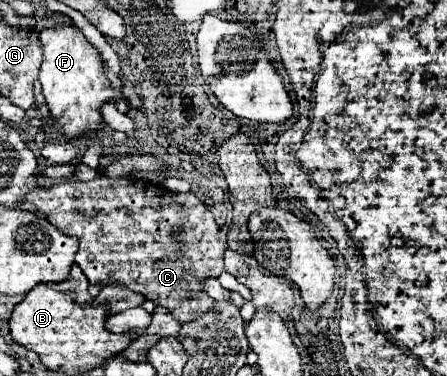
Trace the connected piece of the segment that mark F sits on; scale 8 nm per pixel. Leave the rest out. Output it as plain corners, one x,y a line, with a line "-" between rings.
58,26
56,30
42,30
44,62
40,68
40,84
46,104
50,108
52,126
66,138
80,138
82,134
96,134
104,128
102,104
112,102
112,86
104,76
102,58
98,50
82,36
76,26

